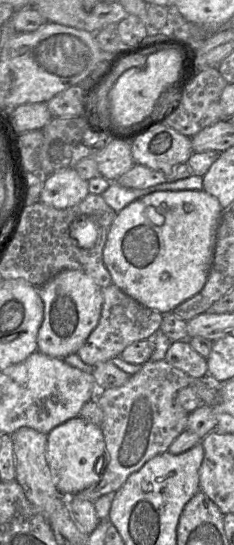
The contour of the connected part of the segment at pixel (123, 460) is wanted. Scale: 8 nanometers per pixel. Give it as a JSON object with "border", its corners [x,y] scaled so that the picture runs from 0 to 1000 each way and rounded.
{"border":[[[692,659],[679,662],[628,662],[615,666],[603,673],[603,677],[556,690],[551,697],[521,708],[500,710],[500,712],[474,712],[474,714],[449,714],[432,719],[427,727],[410,732],[419,743],[436,749],[440,760],[444,760],[444,769],[432,778],[432,787],[444,796],[449,804],[449,813],[453,813],[453,824],[462,829],[462,850],[449,859],[449,864],[436,864],[436,873],[432,877],[397,890],[380,892],[376,895],[350,899],[346,903],[312,908],[316,912],[333,912],[342,916],[376,917],[376,919],[410,919],[419,914],[427,914],[440,908],[453,906],[491,906],[538,884],[547,875],[573,868],[598,862],[611,853],[641,844],[645,840],[662,839],[675,833],[688,833],[697,829],[718,828],[722,818],[735,815],[735,811],[795,787],[799,783],[799,774],[803,774],[803,761],[812,758],[795,756],[761,739],[752,734],[761,719],[795,710],[808,710],[812,705],[821,703],[821,697],[850,697],[838,694],[821,694],[803,686],[795,686],[786,681],[726,670],[709,661]]]}

